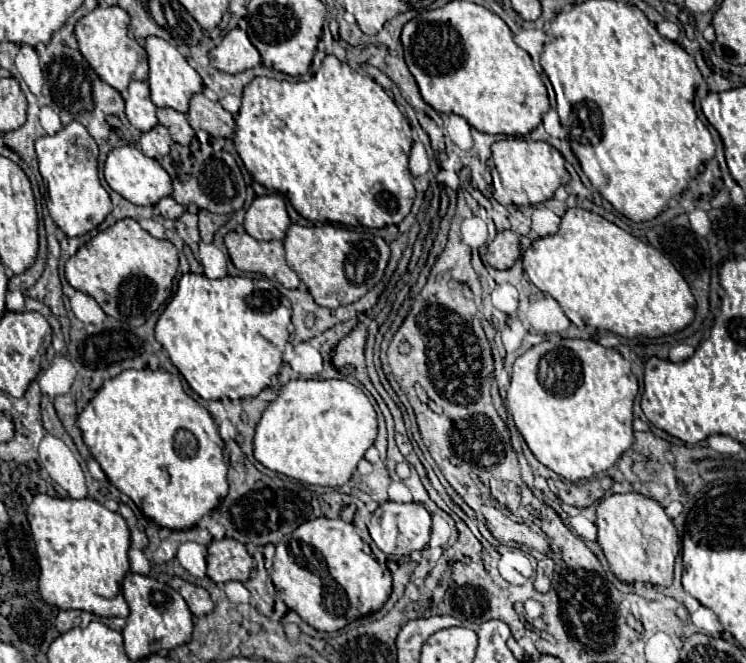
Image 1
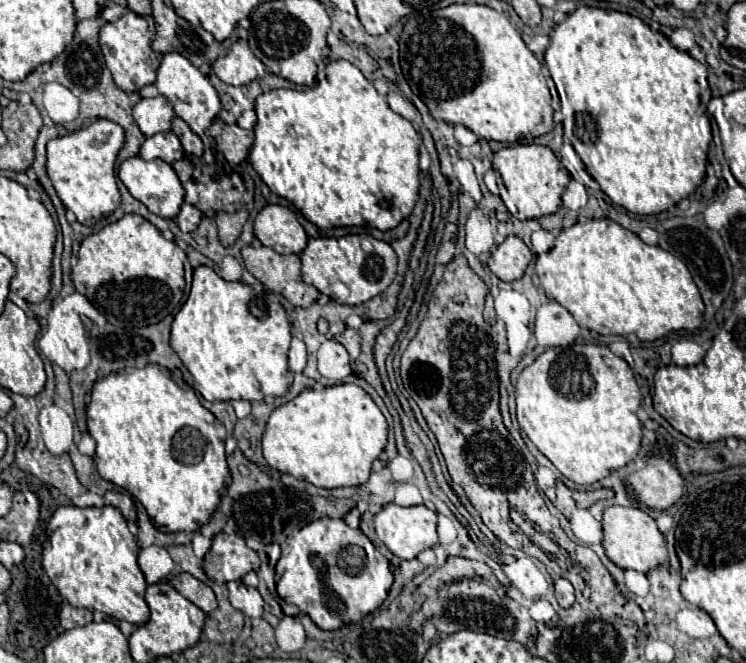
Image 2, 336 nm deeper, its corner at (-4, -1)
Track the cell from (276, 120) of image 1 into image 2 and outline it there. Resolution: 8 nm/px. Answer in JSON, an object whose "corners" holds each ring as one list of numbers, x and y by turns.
{"corners":[[349,61,327,65,323,83,305,89,271,89,255,101,257,123,249,161,267,187,291,201,307,221,317,227,373,227,387,231,407,219,419,197,419,145,422,139,413,125,393,113,387,97]]}

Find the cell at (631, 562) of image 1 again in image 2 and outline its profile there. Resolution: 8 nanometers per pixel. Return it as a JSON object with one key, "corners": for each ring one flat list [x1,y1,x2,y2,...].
{"corners":[[611,505,603,511,603,549,607,557,621,569,633,569,639,573,649,573,667,561,667,541,663,533,657,529,653,517,649,517,639,507,623,507]]}

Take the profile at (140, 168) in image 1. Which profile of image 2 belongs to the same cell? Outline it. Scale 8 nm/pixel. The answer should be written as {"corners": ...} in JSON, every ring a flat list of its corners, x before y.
{"corners":[[139,155,137,157,131,157,131,159,125,159,121,165,119,165,119,171,117,171,119,179,123,181,123,185,129,189,129,193,141,201,151,213,159,215,159,217,165,217,165,219,173,219,177,213,179,213,179,207,183,203,183,187,181,187,181,181,177,177,177,173,173,171,173,167,169,163,165,163,163,159,151,159,151,161,145,161,141,159]]}

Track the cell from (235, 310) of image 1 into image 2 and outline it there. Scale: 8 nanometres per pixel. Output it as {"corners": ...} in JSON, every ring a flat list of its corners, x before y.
{"corners":[[201,265,193,271,191,293,171,325,171,347,207,401,261,401,267,395,285,395,289,343,291,323,279,301,241,281,225,281,211,267]]}

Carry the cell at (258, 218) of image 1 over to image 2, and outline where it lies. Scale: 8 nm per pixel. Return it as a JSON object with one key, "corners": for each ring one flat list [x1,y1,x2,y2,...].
{"corners":[[265,205,255,217,255,237,277,253,301,253,307,245,307,233,297,215,283,205]]}

